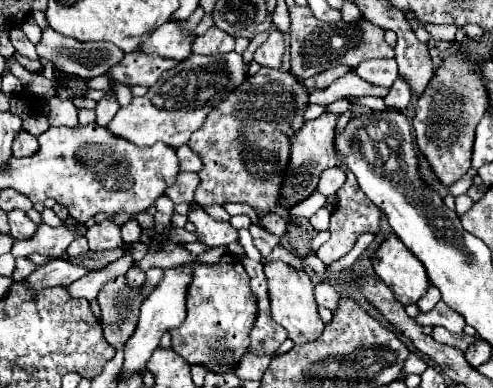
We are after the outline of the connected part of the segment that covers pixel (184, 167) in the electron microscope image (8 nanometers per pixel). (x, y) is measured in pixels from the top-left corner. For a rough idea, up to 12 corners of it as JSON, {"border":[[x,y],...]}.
{"border":[[187,145],[177,149],[181,171],[199,171],[201,159]]}

